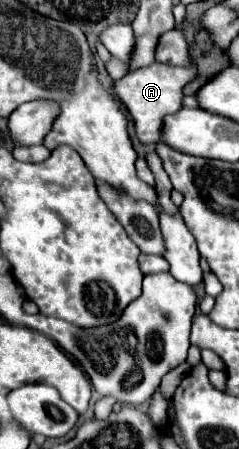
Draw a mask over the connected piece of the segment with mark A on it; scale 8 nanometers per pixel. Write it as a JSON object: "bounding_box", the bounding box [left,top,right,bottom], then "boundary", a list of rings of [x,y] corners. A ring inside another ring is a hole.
{"bounding_box":[113,62,195,144],"boundary":[[[153,62],[149,68],[139,68],[125,74],[121,80],[113,82],[113,90],[119,100],[127,106],[129,116],[133,118],[135,132],[141,144],[157,144],[161,134],[161,120],[169,112],[177,112],[181,108],[183,86],[193,80],[195,70],[189,66],[169,66]]]}

